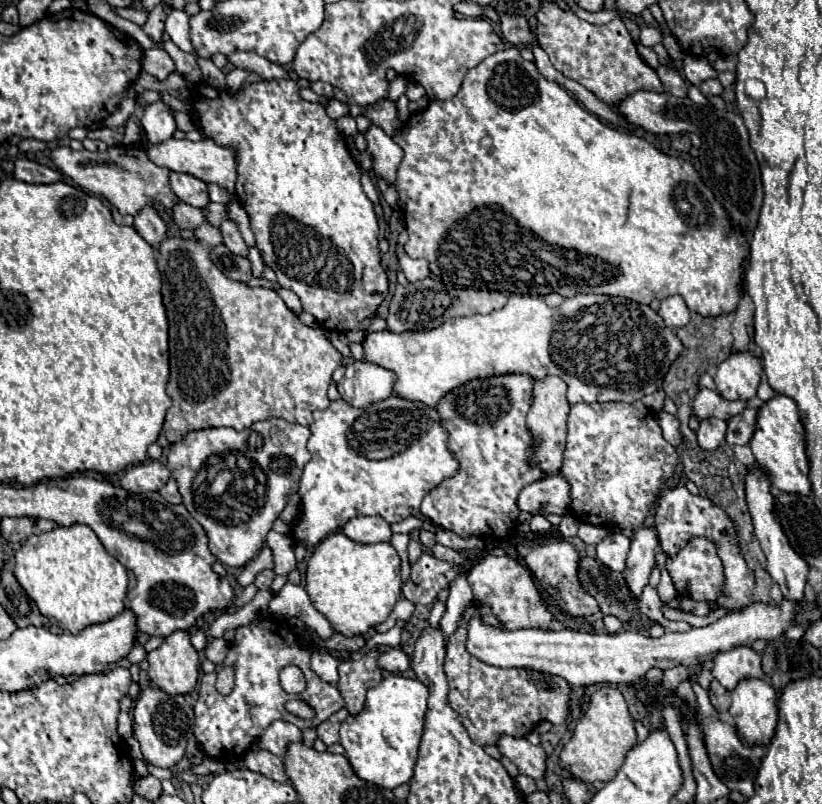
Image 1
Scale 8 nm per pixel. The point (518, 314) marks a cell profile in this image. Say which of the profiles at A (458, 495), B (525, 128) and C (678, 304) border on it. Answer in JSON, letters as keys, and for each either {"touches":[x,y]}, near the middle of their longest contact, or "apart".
{"A":{"touches":[484,378]},"B":{"touches":[608,295]},"C":{"touches":[663,321]}}

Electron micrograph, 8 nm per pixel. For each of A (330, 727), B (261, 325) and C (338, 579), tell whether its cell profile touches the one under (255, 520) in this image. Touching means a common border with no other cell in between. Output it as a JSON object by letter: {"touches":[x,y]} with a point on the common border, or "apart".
{"A":"apart","B":{"touches":[243,429]},"C":"apart"}

